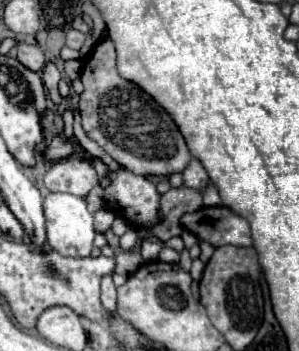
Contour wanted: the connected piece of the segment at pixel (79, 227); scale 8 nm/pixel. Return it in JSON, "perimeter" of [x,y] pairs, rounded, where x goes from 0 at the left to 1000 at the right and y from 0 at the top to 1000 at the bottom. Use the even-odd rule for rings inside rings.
{"perimeter":[[[161,553],[147,564],[147,587],[154,587],[147,615],[167,707],[207,729],[247,729],[247,735],[301,729],[321,661],[308,644],[308,604],[294,598],[281,564],[261,564],[247,553]]]}

